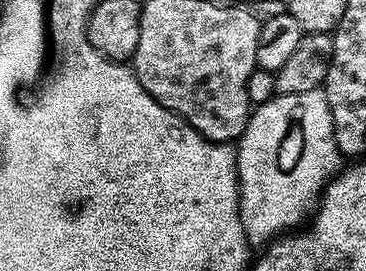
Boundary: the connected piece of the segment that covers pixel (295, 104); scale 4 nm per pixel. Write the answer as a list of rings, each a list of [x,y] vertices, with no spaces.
[[[322,89],[280,94],[256,105],[247,119],[243,135],[237,139],[237,161],[239,215],[248,243],[262,248],[302,227],[318,207],[323,187],[341,169],[327,95]]]

